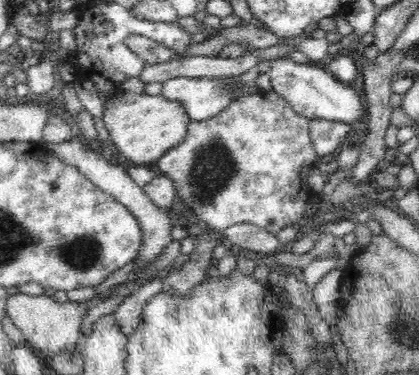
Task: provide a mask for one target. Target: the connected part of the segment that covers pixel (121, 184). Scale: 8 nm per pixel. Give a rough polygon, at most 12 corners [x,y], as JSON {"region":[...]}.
{"region":[[82,138],[37,145],[73,165],[136,216],[142,251],[132,275],[172,241],[167,208],[156,208],[124,164]]}

